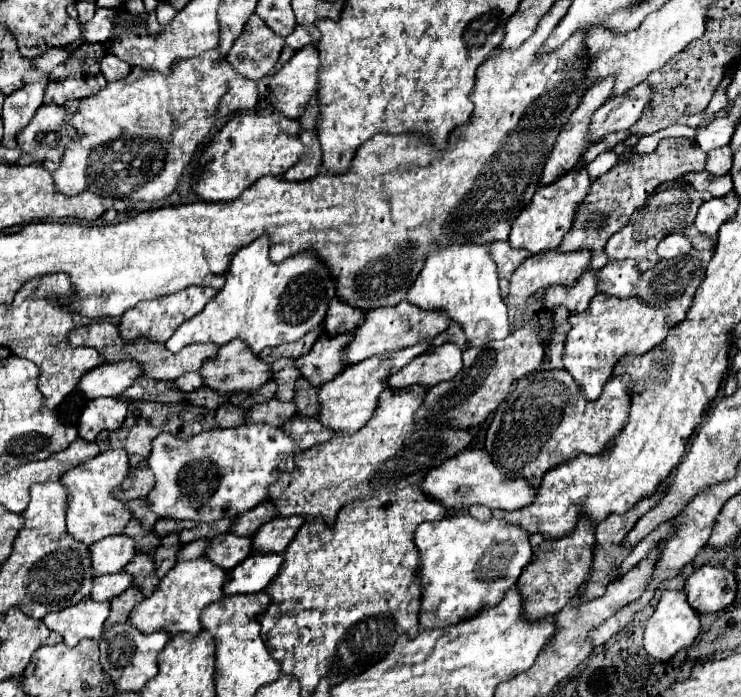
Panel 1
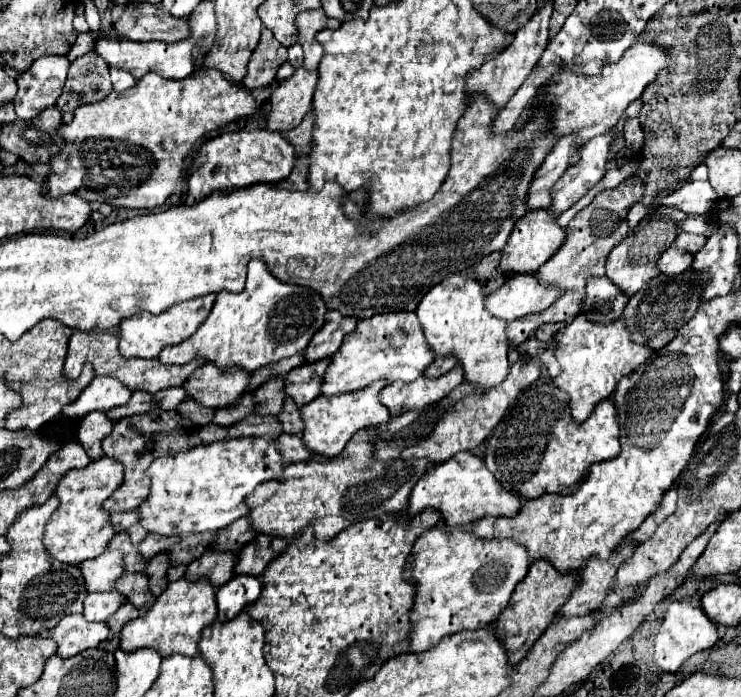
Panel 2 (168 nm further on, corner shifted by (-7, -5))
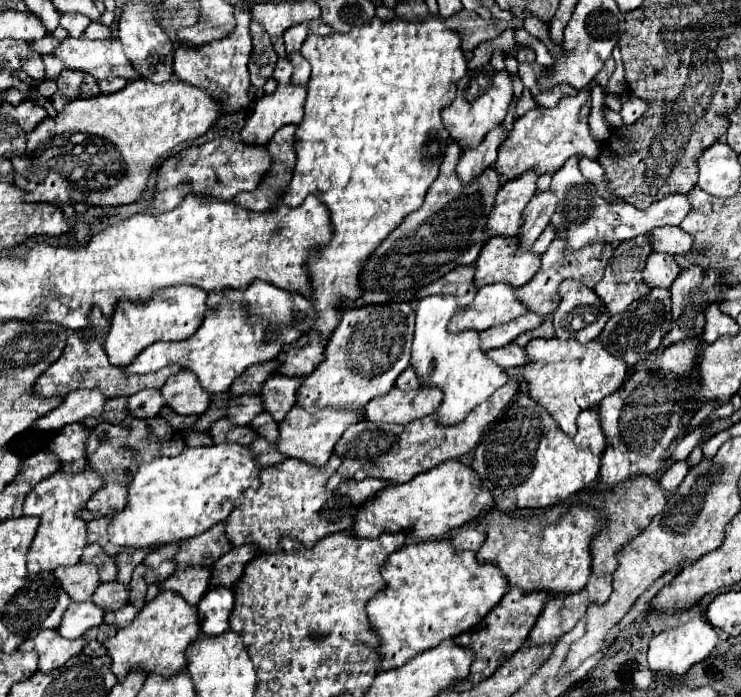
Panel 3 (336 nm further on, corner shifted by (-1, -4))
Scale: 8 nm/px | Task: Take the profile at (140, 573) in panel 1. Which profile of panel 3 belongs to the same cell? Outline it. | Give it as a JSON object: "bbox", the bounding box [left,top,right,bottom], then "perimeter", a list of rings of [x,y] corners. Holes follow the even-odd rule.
{"bbox":[91,582,129,610],"perimeter":[[[119,582],[99,584],[97,592],[91,596],[91,602],[103,610],[119,610],[129,602],[129,588]]]}

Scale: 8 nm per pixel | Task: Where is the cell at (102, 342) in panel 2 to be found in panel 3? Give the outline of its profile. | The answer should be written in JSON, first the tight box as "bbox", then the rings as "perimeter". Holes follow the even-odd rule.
{"bbox":[33,332,181,398],"perimeter":[[[71,332],[69,334],[69,340],[67,340],[67,346],[63,350],[63,356],[59,356],[57,362],[53,362],[39,378],[37,378],[37,384],[33,386],[37,392],[37,396],[65,396],[73,390],[101,390],[105,392],[105,398],[121,398],[121,396],[131,396],[139,390],[145,390],[145,388],[155,388],[159,390],[165,380],[173,374],[177,374],[181,368],[177,364],[171,364],[171,366],[165,366],[157,372],[151,372],[151,374],[141,374],[141,376],[127,376],[123,368],[117,368],[117,366],[111,366],[109,360],[107,360],[107,354],[103,350],[103,346],[99,344],[99,340],[95,338],[89,338],[89,340],[83,340],[81,332]]]}

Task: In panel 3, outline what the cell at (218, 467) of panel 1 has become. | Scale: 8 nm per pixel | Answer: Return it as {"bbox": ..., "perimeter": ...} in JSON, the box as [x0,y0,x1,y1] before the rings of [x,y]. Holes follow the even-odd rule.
{"bbox":[109,444,259,548],"perimeter":[[[211,444],[211,446],[195,446],[185,448],[175,458],[155,458],[149,464],[141,464],[137,474],[129,484],[127,504],[121,514],[115,514],[109,524],[109,540],[115,546],[123,548],[157,548],[171,542],[181,542],[193,538],[205,530],[209,530],[217,522],[225,522],[231,510],[235,508],[235,500],[247,488],[259,484],[259,468],[249,452],[249,448],[241,444]]]}

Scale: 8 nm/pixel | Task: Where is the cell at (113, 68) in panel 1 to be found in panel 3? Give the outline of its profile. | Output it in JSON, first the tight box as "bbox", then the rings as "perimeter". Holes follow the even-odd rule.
{"bbox":[99,78,127,94],"perimeter":[[[109,78],[109,80],[101,80],[99,88],[101,88],[103,94],[113,94],[113,92],[121,90],[125,84],[127,84],[125,78]]]}

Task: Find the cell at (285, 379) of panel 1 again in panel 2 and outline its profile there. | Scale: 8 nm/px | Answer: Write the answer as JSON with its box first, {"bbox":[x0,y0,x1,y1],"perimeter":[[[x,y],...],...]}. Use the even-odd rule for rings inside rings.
{"bbox":[255,377,285,415],"perimeter":[[[271,377],[259,389],[255,389],[255,413],[259,415],[277,415],[283,409],[285,401],[285,379]]]}

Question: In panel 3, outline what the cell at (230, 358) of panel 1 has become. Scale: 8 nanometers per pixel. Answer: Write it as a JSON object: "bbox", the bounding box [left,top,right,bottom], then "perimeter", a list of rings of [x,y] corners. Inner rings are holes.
{"bbox":[161,370,209,416],"perimeter":[[[181,370],[179,374],[169,376],[169,380],[161,388],[161,396],[165,400],[165,406],[183,416],[199,416],[209,404],[209,394],[203,392],[197,376],[193,376],[193,372],[189,370]]]}

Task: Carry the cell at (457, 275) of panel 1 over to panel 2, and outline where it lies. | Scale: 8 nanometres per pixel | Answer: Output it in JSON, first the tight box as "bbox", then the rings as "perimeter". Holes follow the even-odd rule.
{"bbox":[415,271,509,391],"perimeter":[[[463,271],[453,273],[439,285],[431,287],[415,309],[431,349],[441,357],[453,355],[457,363],[463,365],[465,381],[477,387],[475,391],[499,385],[509,371],[509,323],[501,321],[499,317],[491,317],[491,313],[485,309],[485,301],[487,293],[483,291],[483,283],[477,281],[473,273]]]}

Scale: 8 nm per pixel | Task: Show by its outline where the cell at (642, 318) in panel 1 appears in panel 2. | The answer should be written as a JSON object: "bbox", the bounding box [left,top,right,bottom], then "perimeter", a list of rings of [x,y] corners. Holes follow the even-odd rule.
{"bbox":[553,315,651,423],"perimeter":[[[577,315],[557,333],[557,341],[559,349],[555,355],[561,363],[561,373],[553,379],[553,383],[569,393],[569,407],[575,423],[583,423],[599,401],[611,397],[619,379],[635,371],[643,363],[643,357],[651,351],[647,345],[637,345],[631,341],[631,333],[623,317],[619,317],[619,321],[609,321],[607,325],[597,325],[597,321],[587,321],[587,317]]]}

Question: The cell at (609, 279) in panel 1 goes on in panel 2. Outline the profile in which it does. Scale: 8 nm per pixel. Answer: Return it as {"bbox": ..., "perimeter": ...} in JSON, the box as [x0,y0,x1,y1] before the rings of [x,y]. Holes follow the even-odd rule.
{"bbox":[583,277,629,323],"perimeter":[[[589,277],[585,287],[583,313],[599,323],[613,321],[623,315],[629,297],[609,277]]]}

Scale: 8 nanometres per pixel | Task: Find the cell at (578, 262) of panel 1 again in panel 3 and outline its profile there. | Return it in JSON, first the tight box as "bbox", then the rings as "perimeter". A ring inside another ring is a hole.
{"bbox":[449,284,527,332],"perimeter":[[[509,284],[483,286],[475,300],[453,316],[449,322],[449,332],[477,330],[483,332],[493,326],[507,324],[517,316],[525,314],[527,308],[515,298],[515,290]]]}

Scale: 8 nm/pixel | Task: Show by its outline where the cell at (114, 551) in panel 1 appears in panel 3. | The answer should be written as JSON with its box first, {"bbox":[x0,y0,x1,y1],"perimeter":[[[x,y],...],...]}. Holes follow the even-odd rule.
{"bbox":[53,562,99,602],"perimeter":[[[79,562],[75,566],[61,566],[53,574],[57,574],[57,580],[73,602],[89,600],[99,586],[99,570],[93,564]]]}

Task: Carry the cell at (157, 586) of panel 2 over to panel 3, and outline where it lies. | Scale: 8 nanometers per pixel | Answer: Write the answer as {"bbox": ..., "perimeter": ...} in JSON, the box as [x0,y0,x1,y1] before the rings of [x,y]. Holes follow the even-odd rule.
{"bbox":[129,564,147,608],"perimeter":[[[141,564],[133,570],[133,578],[129,582],[129,604],[133,604],[135,608],[143,608],[145,606],[145,594],[147,594],[147,582],[143,580],[143,572],[147,568]]]}

